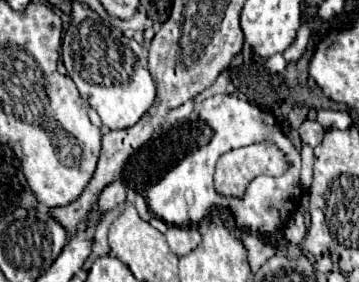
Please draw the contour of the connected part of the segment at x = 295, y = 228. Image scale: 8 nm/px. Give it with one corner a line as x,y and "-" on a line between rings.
295,210
291,214
291,218
287,220
287,224
283,226
283,236
287,242
291,244
299,244
307,234
307,224
305,224
305,216
301,214
301,210

